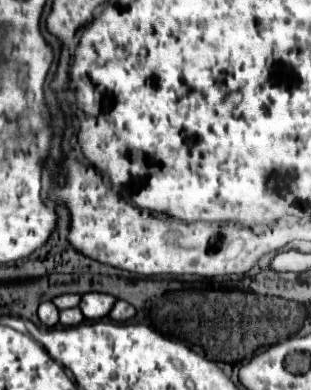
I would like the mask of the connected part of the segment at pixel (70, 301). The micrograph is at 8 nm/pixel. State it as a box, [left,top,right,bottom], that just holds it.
[52,294,80,310]

